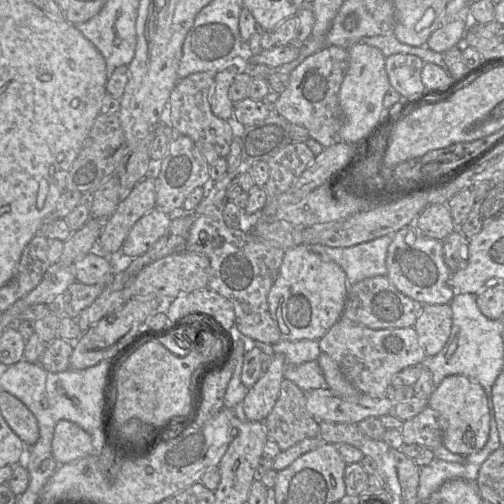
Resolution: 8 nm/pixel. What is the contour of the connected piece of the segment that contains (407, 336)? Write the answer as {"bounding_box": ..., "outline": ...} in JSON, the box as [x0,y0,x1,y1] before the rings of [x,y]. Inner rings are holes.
{"bounding_box":[318,316,426,397],"outline":[[[342,316],[318,342],[321,351],[338,364],[346,379],[371,397],[388,396],[394,375],[408,366],[423,364],[426,358],[414,327],[371,329]]]}

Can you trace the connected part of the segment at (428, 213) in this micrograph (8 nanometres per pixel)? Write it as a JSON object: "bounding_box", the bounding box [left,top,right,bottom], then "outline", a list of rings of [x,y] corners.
{"bounding_box":[415,204,458,241],"outline":[[[429,204],[416,218],[415,227],[426,237],[443,241],[458,227],[447,204]]]}

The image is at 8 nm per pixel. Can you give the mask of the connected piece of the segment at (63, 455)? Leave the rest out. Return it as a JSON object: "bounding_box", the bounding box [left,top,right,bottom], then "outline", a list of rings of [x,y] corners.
{"bounding_box":[52,420,93,465],"outline":[[[60,420],[54,429],[52,455],[59,465],[93,454],[92,436],[76,423]]]}

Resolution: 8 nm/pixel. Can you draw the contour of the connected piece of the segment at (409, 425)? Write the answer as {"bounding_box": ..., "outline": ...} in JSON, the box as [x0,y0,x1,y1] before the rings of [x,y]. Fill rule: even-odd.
{"bounding_box":[401,406,443,449],"outline":[[[429,406],[415,417],[404,421],[401,433],[405,444],[419,444],[430,449],[443,444],[436,413]]]}

